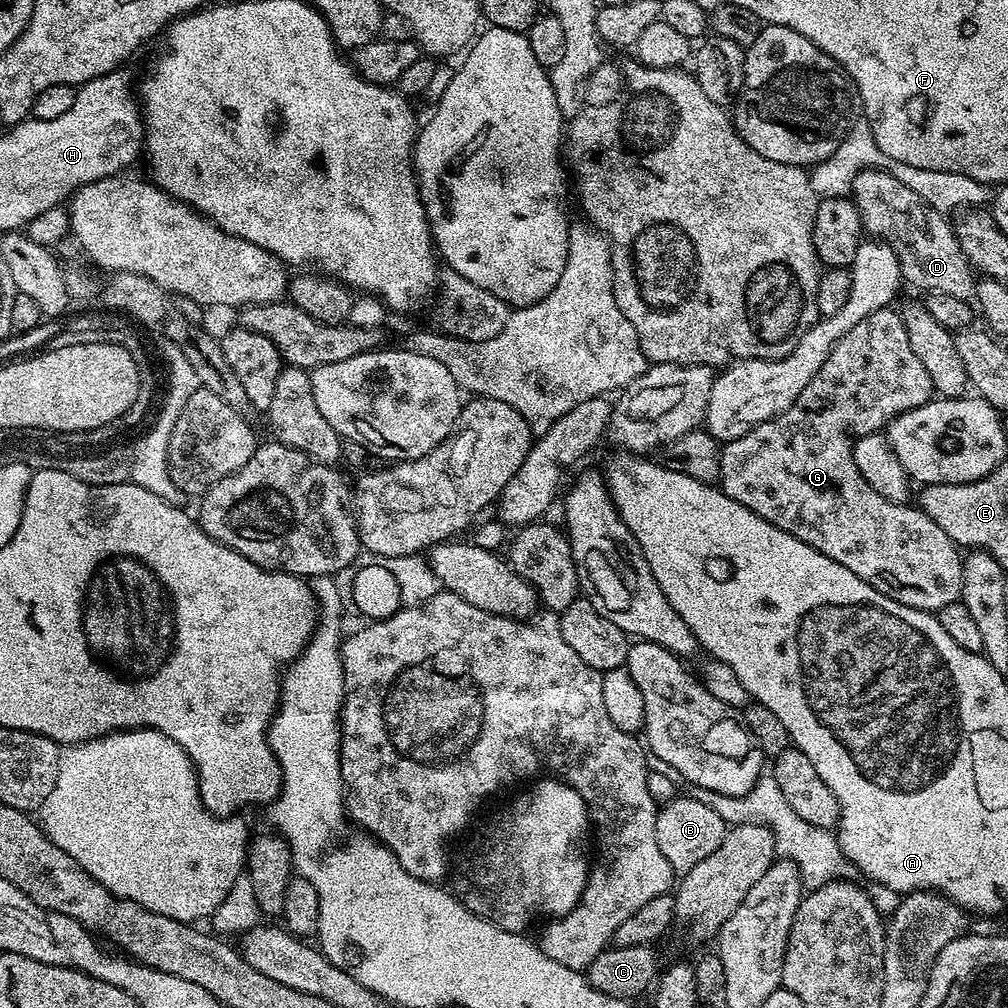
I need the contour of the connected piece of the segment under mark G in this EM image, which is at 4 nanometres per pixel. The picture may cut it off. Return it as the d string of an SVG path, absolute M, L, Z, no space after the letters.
M889 306L871 312L858 326L851 328L834 350L830 350L830 358L826 358L822 370L810 378L810 386L798 394L794 406L721 447L718 487L734 498L734 502L766 518L766 522L794 534L794 538L814 546L814 550L826 554L826 558L842 562L846 570L858 574L862 582L870 582L874 590L894 598L894 602L936 614L942 606L959 601L964 569L961 549L942 531L942 526L919 507L908 508L907 503L892 504L882 498L882 494L858 474L852 457L856 437L887 429L898 414L927 404L934 396L930 374L926 374L922 362L918 362L910 338L906 338L904 317L894 309Z

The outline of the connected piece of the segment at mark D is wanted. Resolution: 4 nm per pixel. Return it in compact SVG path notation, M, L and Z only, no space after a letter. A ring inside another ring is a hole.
M864 168L854 178L851 199L867 235L890 245L899 260L901 279L923 293L953 295L967 304L975 303L976 281L951 221L920 198L910 186L881 168Z

